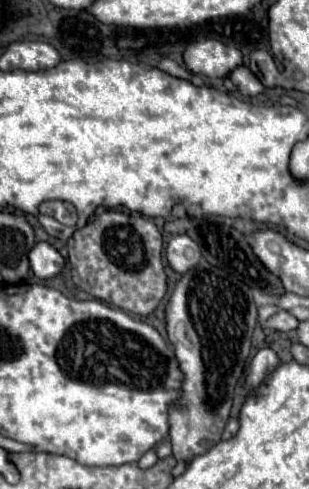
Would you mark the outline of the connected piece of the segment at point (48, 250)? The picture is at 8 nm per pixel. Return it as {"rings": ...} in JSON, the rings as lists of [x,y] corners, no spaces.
{"rings":[[[37,243],[29,251],[29,263],[31,263],[31,269],[33,269],[35,277],[39,277],[39,279],[53,279],[63,269],[65,259],[49,243]]]}

